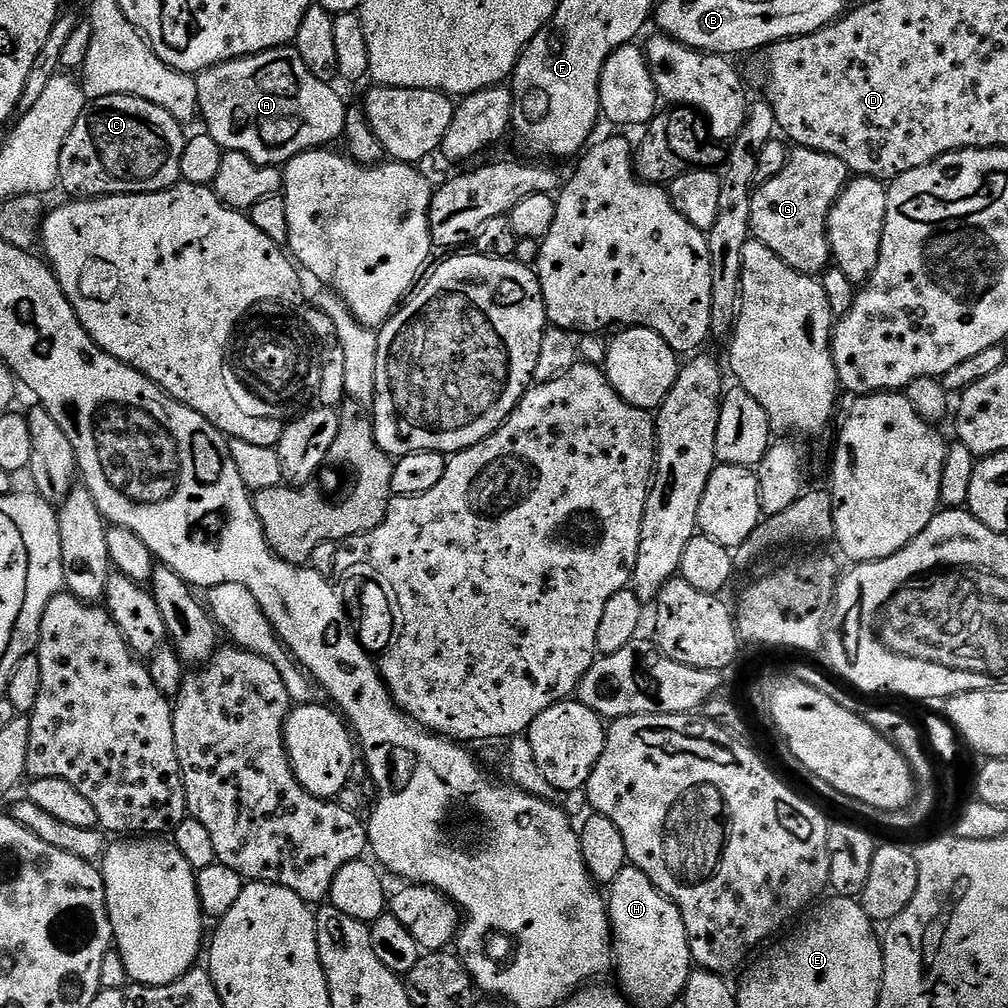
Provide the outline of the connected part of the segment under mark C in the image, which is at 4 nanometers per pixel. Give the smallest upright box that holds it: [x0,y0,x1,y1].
[60,96,185,198]

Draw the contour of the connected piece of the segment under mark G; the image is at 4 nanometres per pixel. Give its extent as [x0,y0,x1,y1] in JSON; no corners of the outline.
[752,147,850,278]

